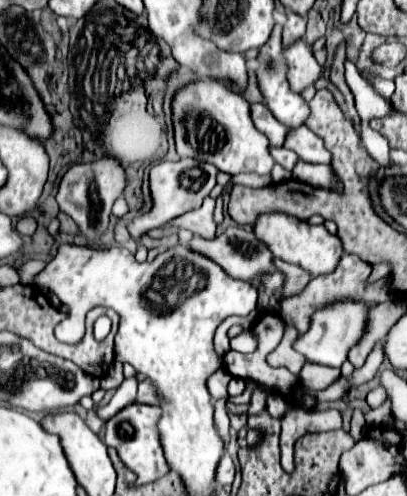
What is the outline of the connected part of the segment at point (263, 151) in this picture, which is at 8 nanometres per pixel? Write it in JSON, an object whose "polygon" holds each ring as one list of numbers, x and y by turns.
{"polygon":[[217,79,195,81,175,95,173,125,179,157,193,157,215,165,219,171,271,175,275,159,269,153,269,139,255,129,251,105,241,93,231,91]]}

